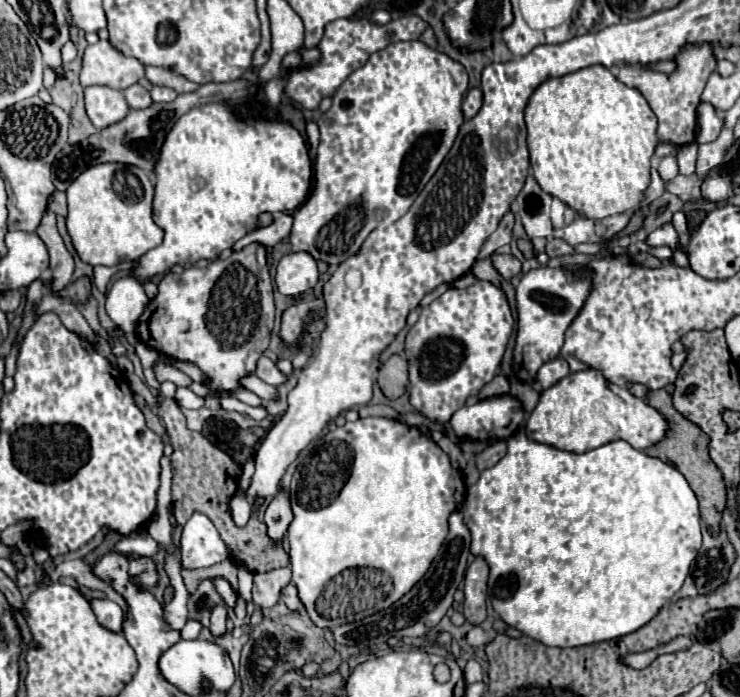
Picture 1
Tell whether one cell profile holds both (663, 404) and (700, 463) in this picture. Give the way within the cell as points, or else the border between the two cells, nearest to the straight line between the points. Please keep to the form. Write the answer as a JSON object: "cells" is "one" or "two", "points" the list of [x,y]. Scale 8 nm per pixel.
{"cells":"one","points":[[681,434]]}

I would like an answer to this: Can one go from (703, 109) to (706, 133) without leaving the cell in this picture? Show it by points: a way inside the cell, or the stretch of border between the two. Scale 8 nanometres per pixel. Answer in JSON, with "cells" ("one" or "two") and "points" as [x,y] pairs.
{"cells":"one","points":[[708,121]]}

